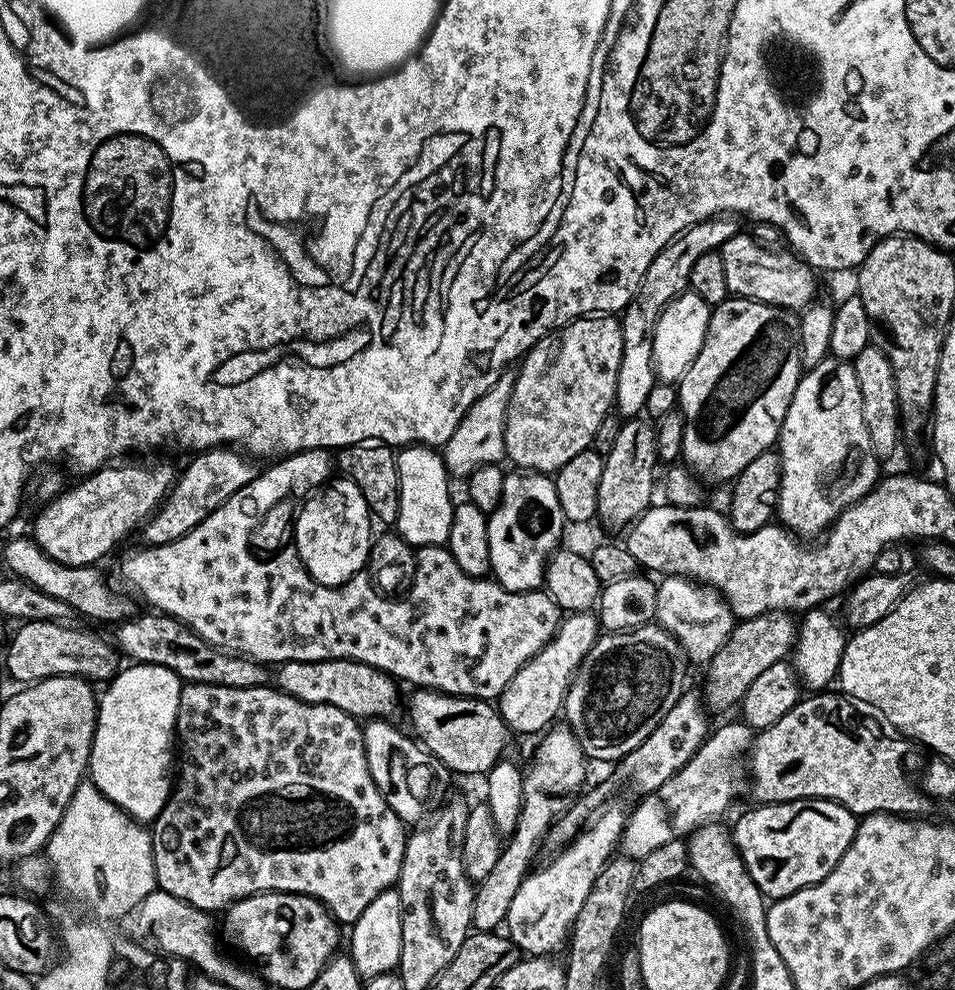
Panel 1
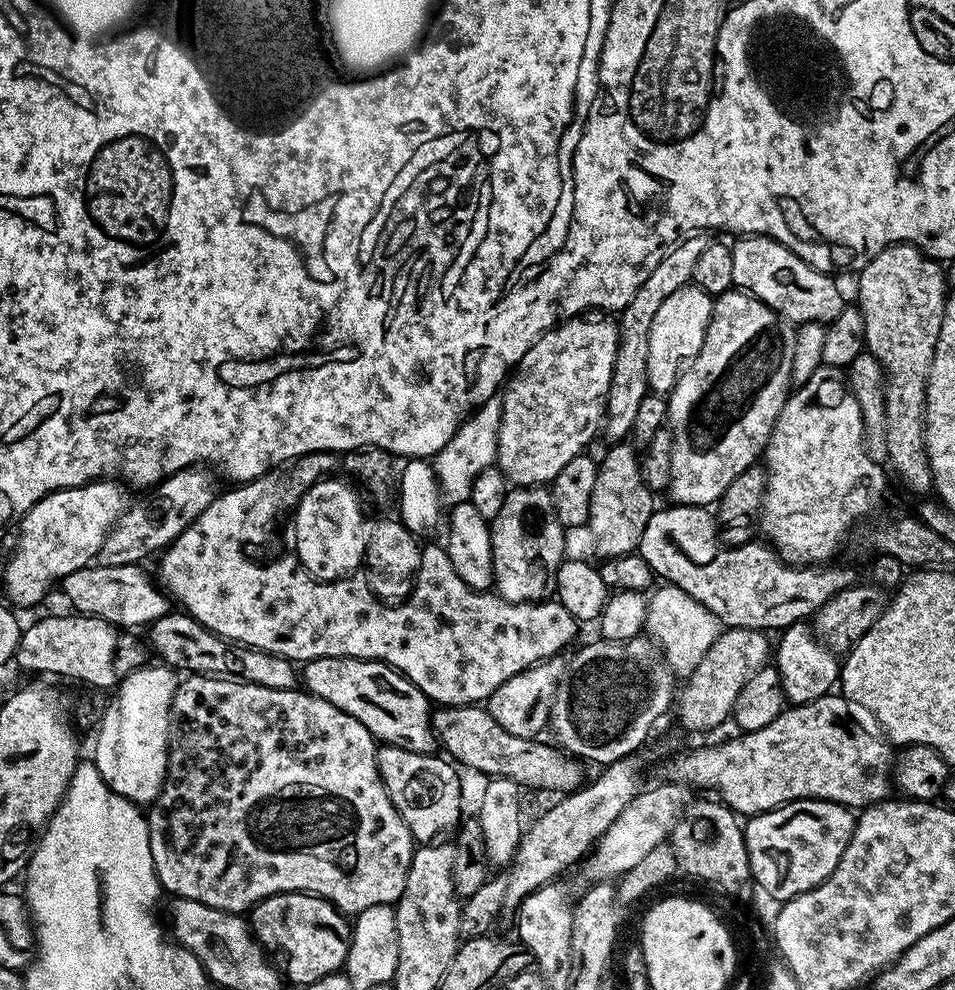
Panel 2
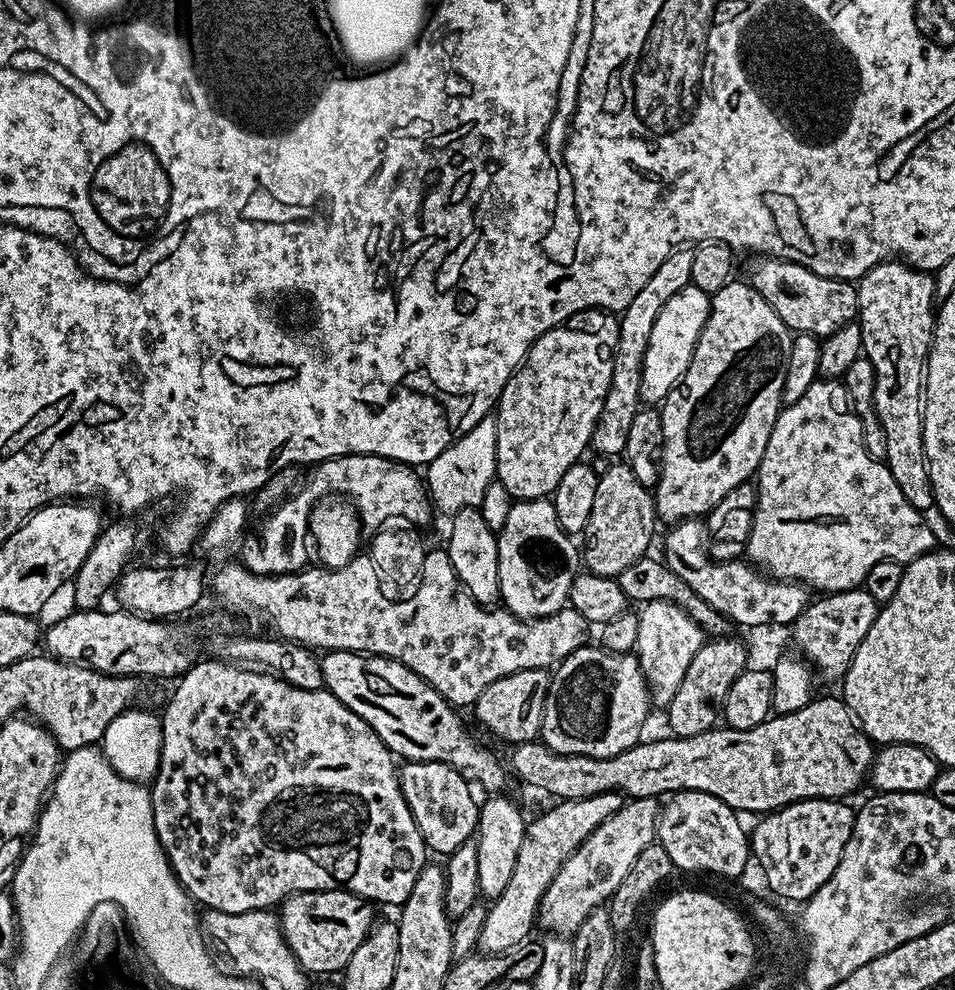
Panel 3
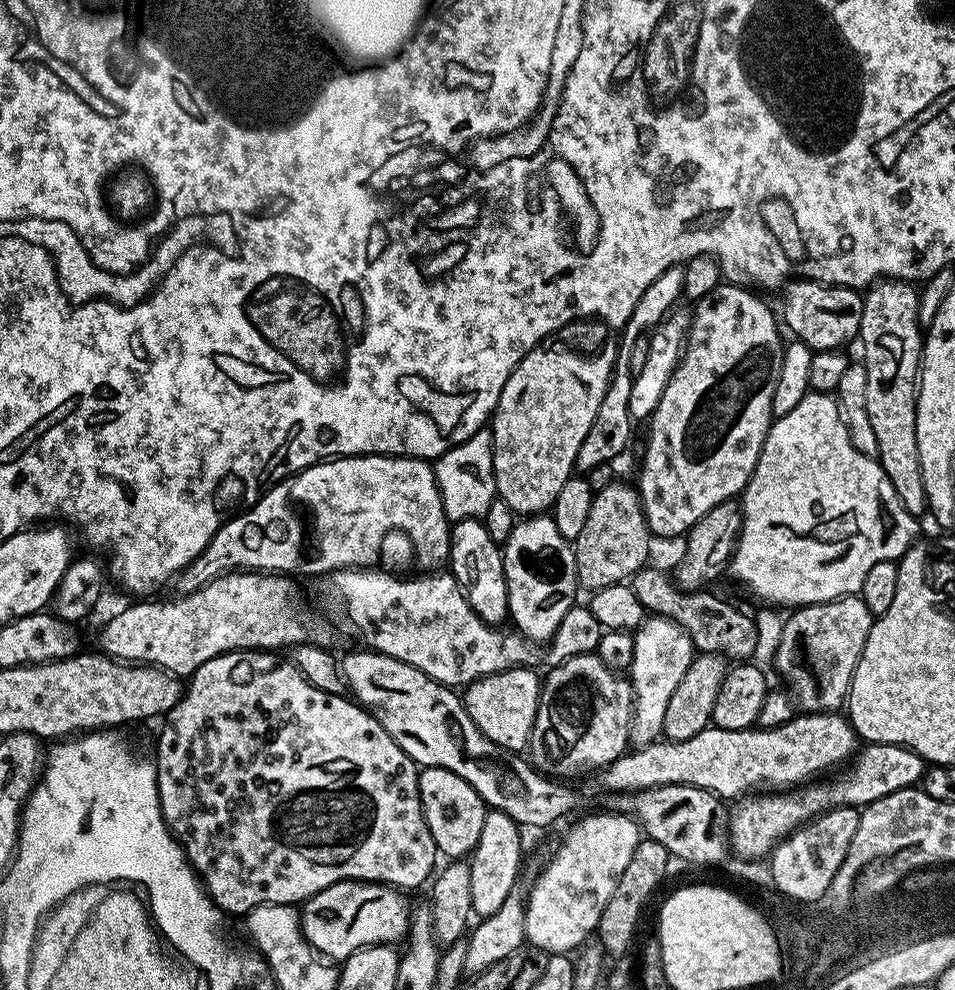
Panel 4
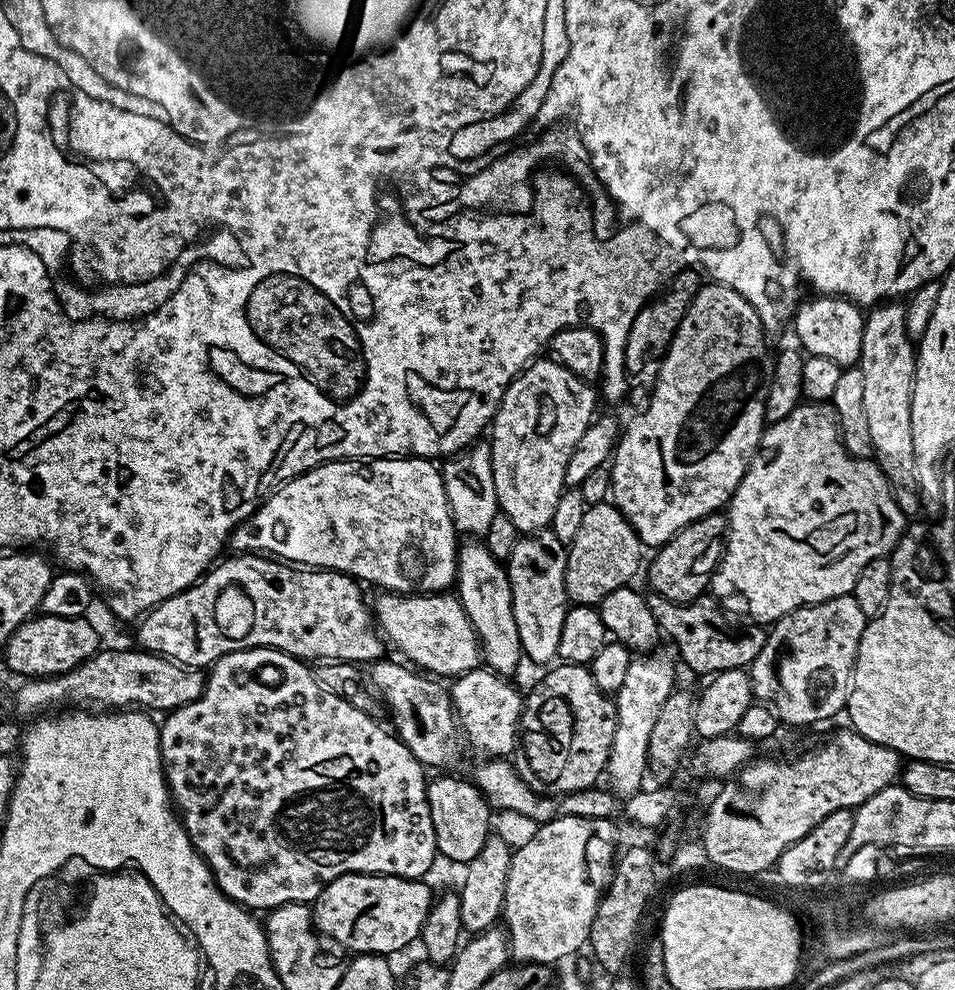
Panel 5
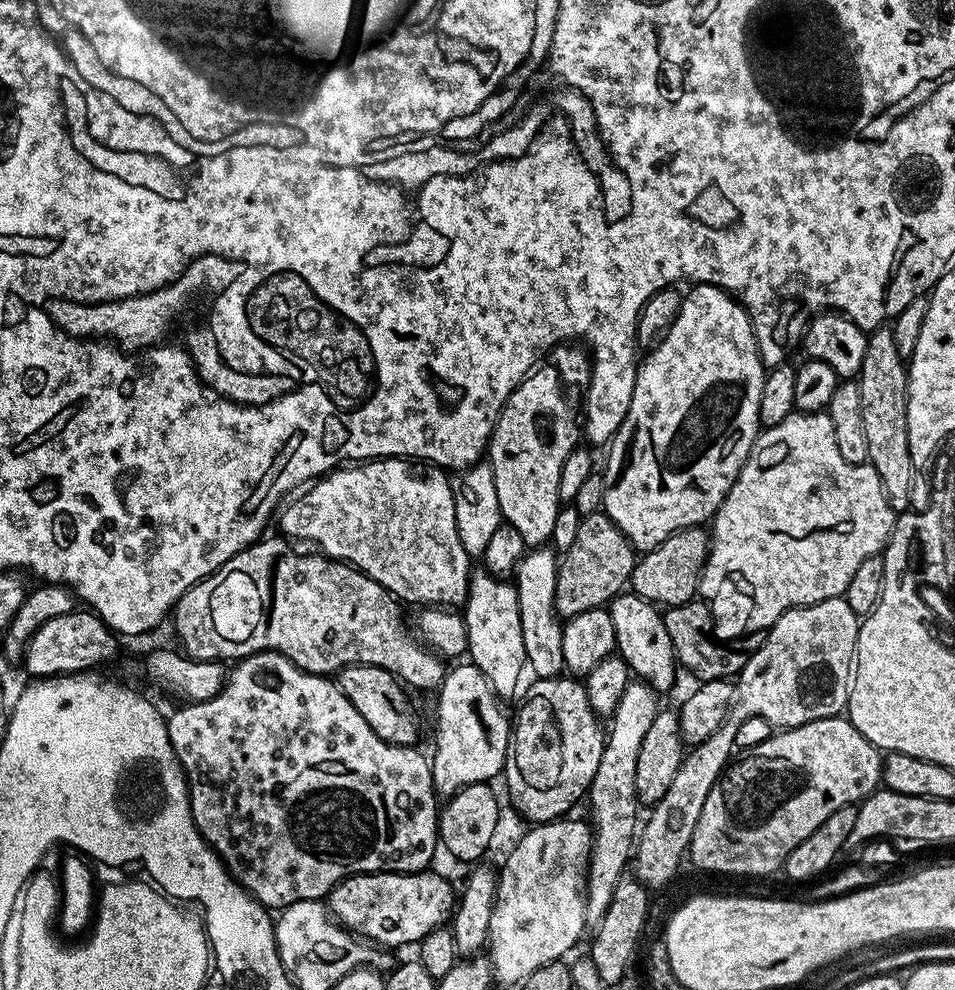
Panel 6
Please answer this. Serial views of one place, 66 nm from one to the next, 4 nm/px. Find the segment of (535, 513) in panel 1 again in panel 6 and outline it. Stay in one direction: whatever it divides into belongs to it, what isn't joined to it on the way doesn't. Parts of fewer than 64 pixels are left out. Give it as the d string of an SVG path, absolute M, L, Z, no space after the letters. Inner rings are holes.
M536 546L525 551L520 559L520 565L514 573L514 583L518 594L518 606L522 614L522 642L526 642L526 654L528 655L527 667L536 671L535 675L540 678L558 676L565 671L564 655L562 654L562 638L564 630L561 617L556 615L556 570L558 556L551 547Z

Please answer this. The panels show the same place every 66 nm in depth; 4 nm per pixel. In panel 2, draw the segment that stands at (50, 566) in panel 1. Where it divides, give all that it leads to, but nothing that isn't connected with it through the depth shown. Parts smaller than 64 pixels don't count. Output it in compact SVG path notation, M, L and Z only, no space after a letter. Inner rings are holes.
M97 563L64 577L62 587L77 613L97 616L125 630L140 630L140 627L151 626L158 618L167 616L170 611L167 591L142 569L140 564L106 566Z

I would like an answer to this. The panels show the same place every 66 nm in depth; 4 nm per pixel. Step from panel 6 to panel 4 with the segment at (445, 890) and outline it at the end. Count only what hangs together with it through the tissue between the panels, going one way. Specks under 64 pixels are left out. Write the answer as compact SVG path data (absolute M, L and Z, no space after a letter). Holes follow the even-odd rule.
M343 880L334 886L330 886L326 890L322 890L318 894L311 896L309 900L303 901L302 907L299 909L300 914L300 929L304 931L304 937L308 940L308 945L315 948L321 956L333 961L343 962L348 959L350 954L354 954L359 948L368 948L372 944L386 944L389 946L395 945L395 940L403 941L408 934L408 925L410 923L410 907L408 908L408 900L403 891L389 888L387 884L374 884L367 880Z

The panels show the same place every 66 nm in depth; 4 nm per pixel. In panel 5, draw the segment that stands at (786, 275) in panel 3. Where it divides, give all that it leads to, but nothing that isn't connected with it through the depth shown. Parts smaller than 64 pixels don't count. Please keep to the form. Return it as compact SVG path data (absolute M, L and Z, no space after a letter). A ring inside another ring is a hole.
M821 296L811 297L799 305L794 317L796 324L796 336L799 347L807 355L818 358L830 358L830 362L838 362L841 370L850 368L860 363L862 354L862 330L864 329L865 313L861 305L853 300L847 300L845 296Z

